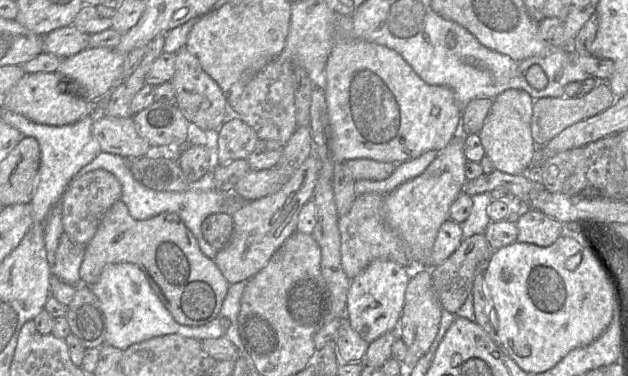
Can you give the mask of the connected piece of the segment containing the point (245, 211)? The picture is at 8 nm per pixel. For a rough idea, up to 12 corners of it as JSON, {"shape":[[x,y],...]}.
{"shape":[[310,155],[281,189],[232,215],[213,260],[229,285],[255,276],[297,231],[320,170]]}

